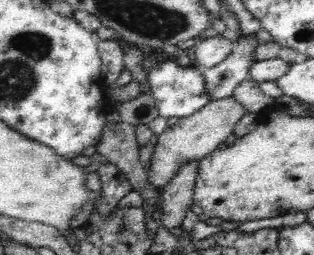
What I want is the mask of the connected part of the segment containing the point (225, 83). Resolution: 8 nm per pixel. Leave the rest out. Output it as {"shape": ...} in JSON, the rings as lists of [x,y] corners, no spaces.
{"shape":[[[252,34],[240,35],[233,42],[232,52],[220,64],[205,70],[203,77],[210,101],[233,96],[234,89],[248,78],[258,45]]]}

